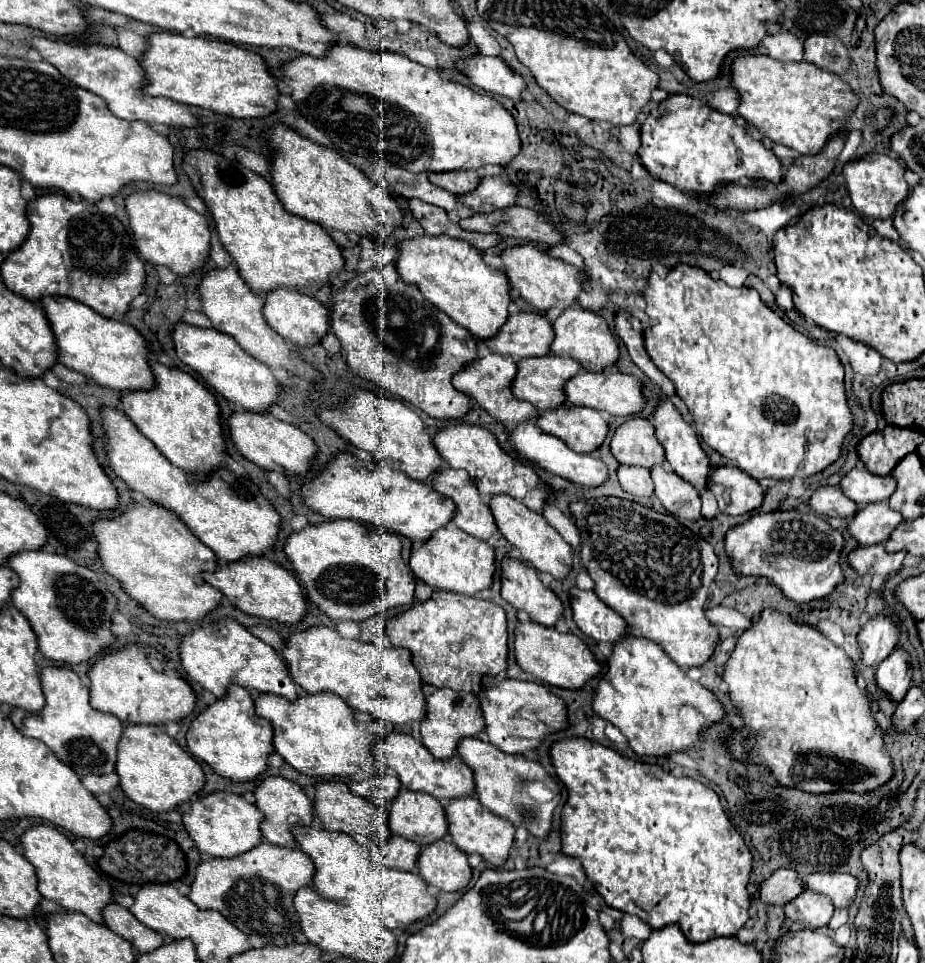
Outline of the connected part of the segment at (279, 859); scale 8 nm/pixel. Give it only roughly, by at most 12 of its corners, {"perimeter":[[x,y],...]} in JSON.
{"perimeter":[[261,842],[197,866],[189,898],[271,944],[297,936],[313,860]]}

